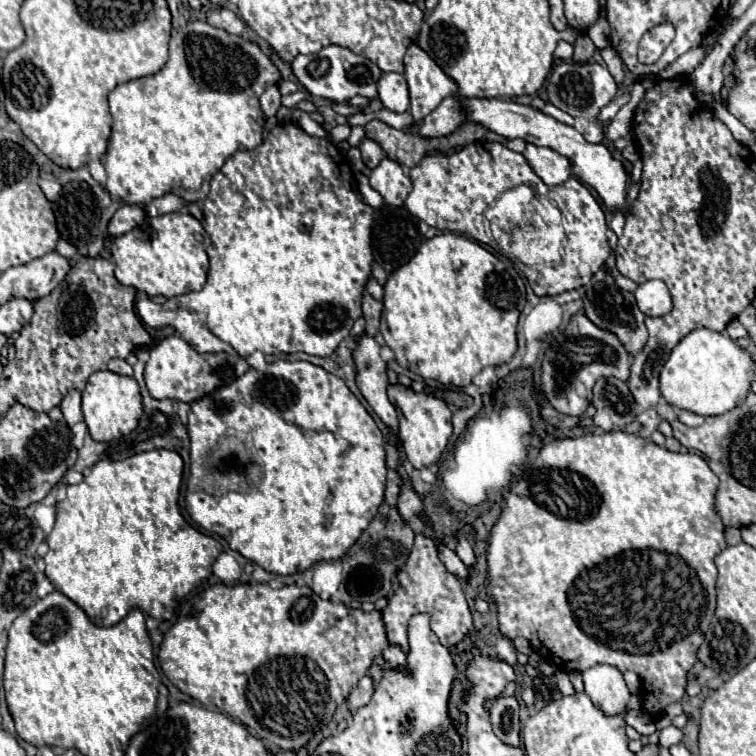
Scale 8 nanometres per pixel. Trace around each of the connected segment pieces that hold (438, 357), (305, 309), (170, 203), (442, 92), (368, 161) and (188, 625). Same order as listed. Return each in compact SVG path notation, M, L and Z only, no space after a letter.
M441 233L433 239L427 239L421 249L409 259L409 263L401 265L399 269L395 269L393 273L389 273L385 285L383 285L383 315L381 315L381 325L379 325L379 331L385 339L385 343L391 347L391 351L395 353L395 359L401 367L421 375L423 379L435 379L443 385L455 385L455 387L467 387L471 383L471 379L483 369L483 367L497 367L501 363L507 363L513 353L517 351L517 319L519 319L519 313L521 309L525 307L525 285L523 285L523 279L519 277L519 273L513 269L513 267L507 267L501 259L497 259L495 255L491 255L489 251L485 251L477 241L469 241L461 235L455 235L455 233Z
M279 123L269 131L269 135L259 147L251 151L237 151L235 155L231 155L231 159L227 159L227 163L211 179L211 191L207 199L203 201L203 229L211 237L211 247L207 249L211 265L209 265L209 279L205 287L201 291L183 293L183 295L167 299L167 309L163 305L153 303L149 297L141 297L137 301L137 313L143 319L143 323L147 323L149 327L165 327L165 325L173 327L197 351L207 351L207 331L211 331L217 339L225 341L229 347L229 350L224 353L231 353L233 348L241 357L247 357L253 351L261 351L265 355L271 355L277 351L283 351L283 353L305 351L309 355L329 357L337 349L337 345L349 337L353 321L361 317L361 295L363 295L365 281L371 275L371 263L373 263L371 225L373 225L373 209L357 193L357 185L349 169L349 163L337 151L337 147L329 139L307 135L301 127L297 131L297 125L293 123Z
M163 195L159 199L153 199L149 205L145 205L147 215L149 217L157 217L157 215L165 215L171 211L179 211L183 205L183 199L177 195Z
M411 45L405 53L405 79L409 83L411 107L409 113L423 121L445 97L457 93L457 83L419 47Z
M365 137L365 139L361 141L359 149L361 149L361 153L363 153L363 161L365 161L365 165L367 165L369 169L377 167L379 161L383 159L383 149L381 149L379 143L375 143L373 139L367 139L367 137Z
M217 583L217 585L211 585L209 589L201 591L193 599L187 597L187 599L181 601L177 623L165 633L157 657L159 657L159 665L161 665L163 673L165 673L165 677L179 691L183 691L183 693L191 695L193 699L201 701L205 707L217 707L219 711L227 713L229 717L239 719L245 727L249 727L251 731L255 731L259 735L259 739L269 739L277 747L293 751L293 749L305 747L309 743L309 739L315 735L315 731L319 731L321 725L327 725L331 721L335 709L349 697L349 693L357 685L357 681L367 675L373 659L377 655L381 655L381 651L387 645L389 643L387 643L387 637L385 637L385 627L381 623L381 613L379 611L363 613L361 609L351 609L351 607L347 607L343 603L323 601L307 585L305 587L285 585L281 589L273 589L269 583L235 583L235 585Z

